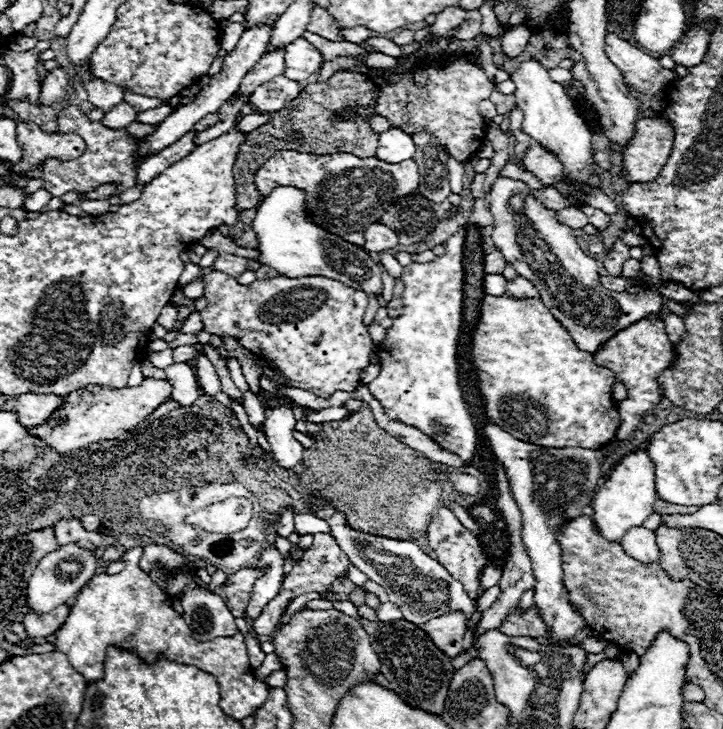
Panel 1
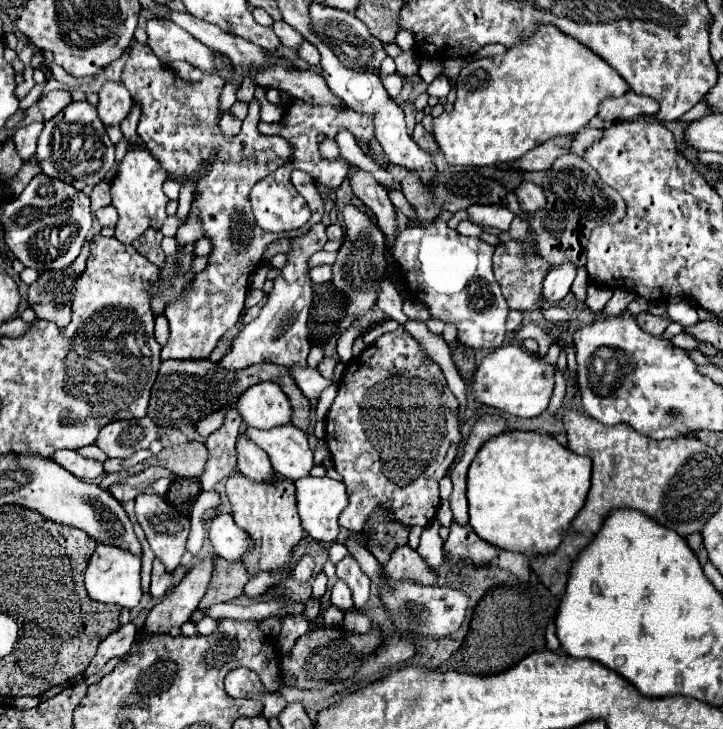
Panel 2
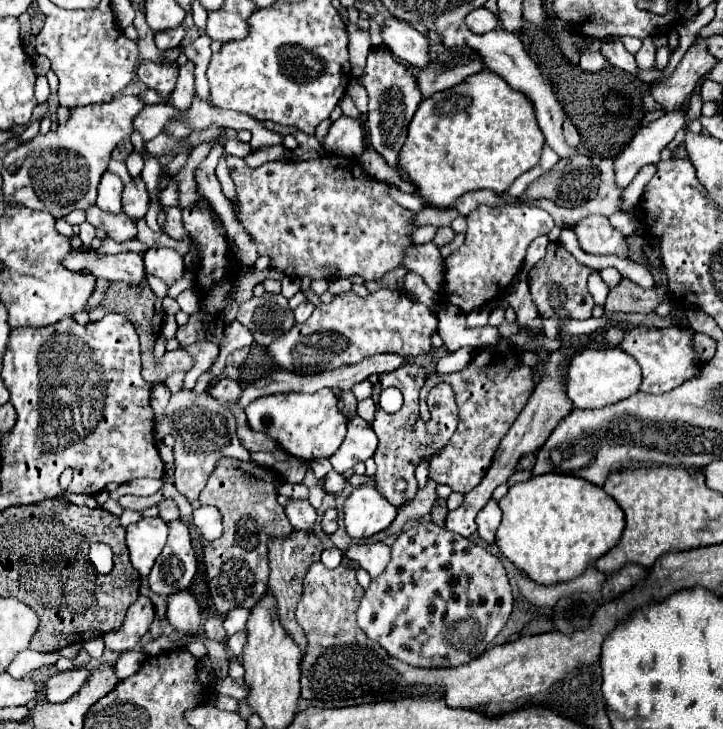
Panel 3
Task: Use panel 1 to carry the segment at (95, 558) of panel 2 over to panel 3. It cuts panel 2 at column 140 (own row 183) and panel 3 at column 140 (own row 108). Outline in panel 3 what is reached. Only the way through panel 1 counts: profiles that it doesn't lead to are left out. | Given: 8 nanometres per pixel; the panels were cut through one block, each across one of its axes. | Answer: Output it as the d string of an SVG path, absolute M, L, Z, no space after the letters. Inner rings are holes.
M160 516L144 518L138 524L130 524L126 528L126 546L130 562L142 578L150 574L154 560L158 558L158 554L166 544L166 536L168 536L168 526Z

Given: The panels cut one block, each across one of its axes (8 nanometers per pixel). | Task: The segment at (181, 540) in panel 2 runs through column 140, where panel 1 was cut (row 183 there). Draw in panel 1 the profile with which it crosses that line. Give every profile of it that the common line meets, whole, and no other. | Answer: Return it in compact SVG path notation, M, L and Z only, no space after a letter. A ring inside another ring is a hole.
M504 176L496 178L490 190L490 208L496 220L492 230L496 248L520 276L528 278L540 290L542 302L546 302L552 316L570 330L580 350L596 352L598 346L618 330L646 318L648 314L660 314L662 306L668 306L680 318L686 316L688 310L682 302L664 298L652 290L642 290L640 294L606 290L600 284L596 260L582 252L572 228L560 224L556 212L538 202L534 190L526 182Z

